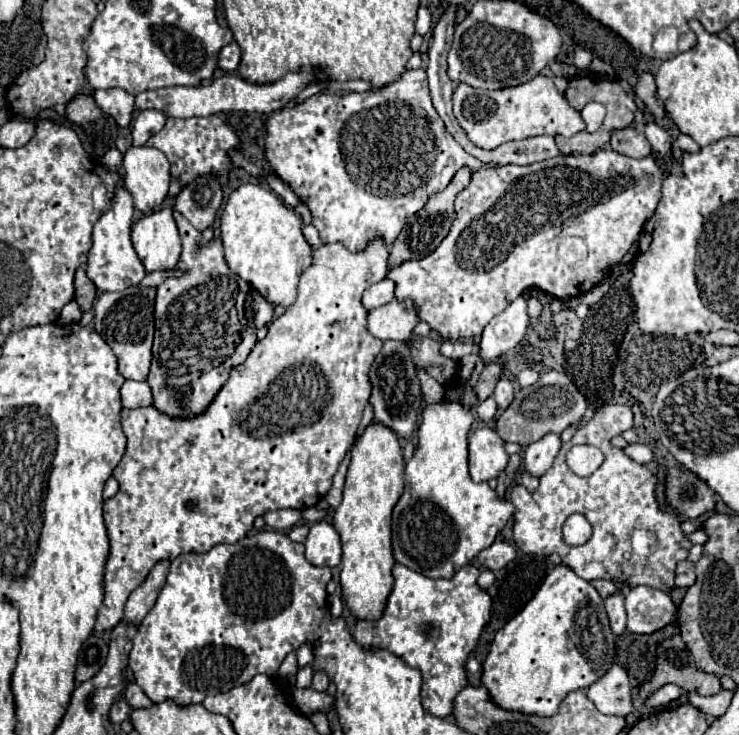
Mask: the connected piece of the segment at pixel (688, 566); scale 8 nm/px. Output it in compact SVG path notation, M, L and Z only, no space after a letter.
M682 560L676 568L676 586L684 586L690 588L696 582L696 574L694 574L694 564L690 560Z

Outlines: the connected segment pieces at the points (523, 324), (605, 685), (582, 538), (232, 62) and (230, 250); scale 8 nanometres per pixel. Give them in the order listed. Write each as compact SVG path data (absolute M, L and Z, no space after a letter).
M516 298L502 314L490 320L480 338L478 356L488 364L506 352L510 352L528 332L530 316L526 308L526 300Z
M614 664L598 682L588 686L586 694L594 706L608 716L628 716L634 710L630 696L630 678L618 664Z
M572 514L566 524L564 524L564 540L570 546L578 546L588 542L588 538L592 536L592 526L588 524L588 520L582 514Z
M230 42L228 46L222 48L220 56L218 56L218 66L224 70L224 72L234 72L240 64L240 48L236 42Z
M244 184L236 188L220 216L220 238L224 242L224 256L228 268L236 272L242 280L250 282L270 304L290 306L296 300L296 288L300 274L312 264L310 246L302 236L302 220L290 210L274 192L258 184Z

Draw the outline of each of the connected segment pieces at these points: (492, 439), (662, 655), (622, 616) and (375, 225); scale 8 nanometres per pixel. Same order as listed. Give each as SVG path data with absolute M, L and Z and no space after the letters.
M478 428L468 438L470 450L470 476L474 482L484 482L490 478L498 478L508 466L508 452L504 448L504 440L494 428Z
M680 636L664 640L656 652L654 678L640 688L640 698L646 700L652 692L666 684L676 684L686 692L698 692L702 696L712 696L722 690L720 678L698 670L690 658L690 652Z
M610 596L604 600L604 608L610 620L610 628L614 636L620 636L626 630L626 610L624 610L624 596Z
M422 68L408 70L398 80L370 92L352 92L344 96L316 94L300 104L274 112L266 122L264 156L272 172L308 206L312 226L320 232L322 244L340 242L350 252L362 250L366 242L376 236L392 244L406 224L406 218L426 206L432 194L444 190L456 170L468 166L470 172L476 172L486 166L478 162L478 158L466 154L444 128L442 118L432 106L426 72Z

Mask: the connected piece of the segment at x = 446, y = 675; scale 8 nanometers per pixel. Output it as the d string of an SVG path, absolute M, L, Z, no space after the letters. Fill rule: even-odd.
M396 564L392 568L394 574L394 588L384 604L384 612L376 620L356 620L354 628L354 640L362 646L378 646L386 648L392 654L400 656L406 664L412 668L418 668L422 672L422 708L438 718L452 716L454 712L454 698L462 688L468 686L466 678L466 660L470 652L476 648L478 638L484 630L484 626L490 620L490 596L484 592L478 584L476 578L480 574L478 566L464 566L460 568L452 578L438 578L432 580L424 574L418 574L402 564Z

